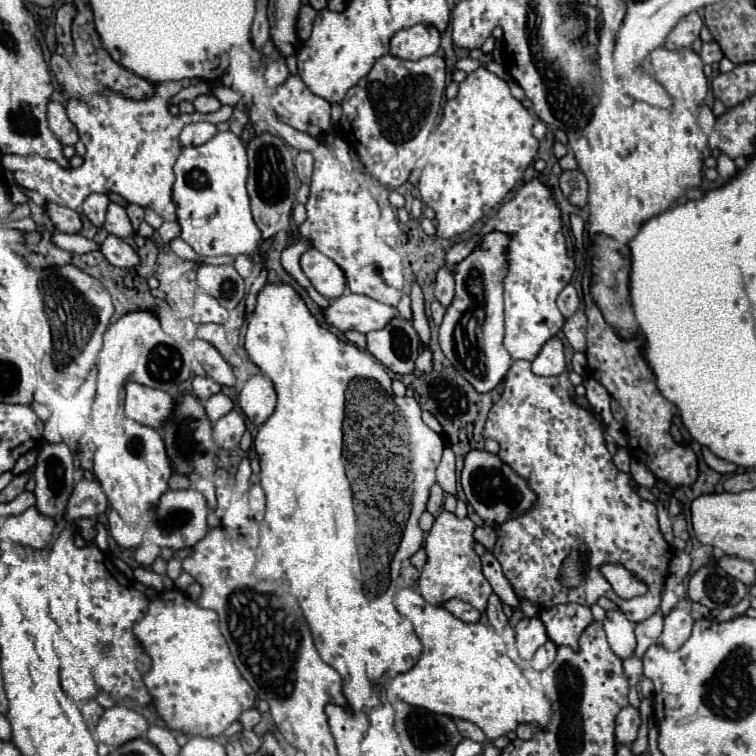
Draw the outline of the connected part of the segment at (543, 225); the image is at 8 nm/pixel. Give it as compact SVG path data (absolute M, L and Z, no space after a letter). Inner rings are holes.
M533 178L523 184L515 198L499 208L495 216L491 216L483 230L467 242L455 244L447 252L447 268L453 270L457 262L461 262L477 244L479 238L491 230L501 230L511 234L511 244L507 250L509 274L505 278L505 348L515 360L529 360L533 362L539 354L541 346L555 336L565 318L559 312L555 300L559 292L569 284L575 264L573 258L567 254L565 236L561 228L561 210L553 198L549 186L541 180Z

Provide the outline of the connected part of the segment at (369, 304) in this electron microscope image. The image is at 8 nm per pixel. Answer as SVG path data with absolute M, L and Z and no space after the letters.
M345 292L341 298L331 300L329 308L325 310L327 324L339 330L357 330L357 332L371 332L385 328L389 320L399 316L397 308L371 300L369 296Z

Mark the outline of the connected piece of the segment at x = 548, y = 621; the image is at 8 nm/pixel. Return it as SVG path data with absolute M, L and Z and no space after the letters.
M559 604L539 614L547 628L547 636L555 646L577 648L581 632L593 622L593 614L581 604Z

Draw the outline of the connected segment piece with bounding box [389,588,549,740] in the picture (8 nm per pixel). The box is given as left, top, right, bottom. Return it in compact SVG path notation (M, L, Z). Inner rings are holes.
M413 588L397 590L395 608L411 620L423 644L417 664L389 682L389 688L399 700L435 714L469 720L477 724L489 740L515 730L517 724L523 722L541 728L549 724L547 698L529 686L517 664L509 660L503 638L491 626L481 622L467 624L445 608L429 604Z

